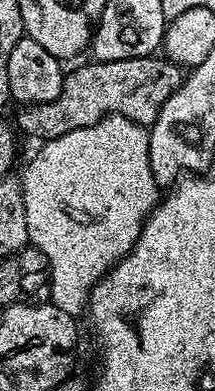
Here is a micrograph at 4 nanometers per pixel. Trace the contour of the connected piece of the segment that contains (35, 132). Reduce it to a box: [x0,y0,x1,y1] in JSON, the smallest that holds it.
[16,55,184,143]

